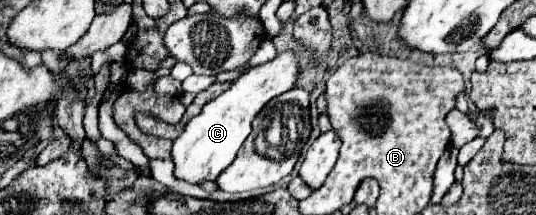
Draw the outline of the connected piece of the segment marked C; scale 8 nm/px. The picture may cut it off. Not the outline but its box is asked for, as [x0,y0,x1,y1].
[172,52,298,184]

